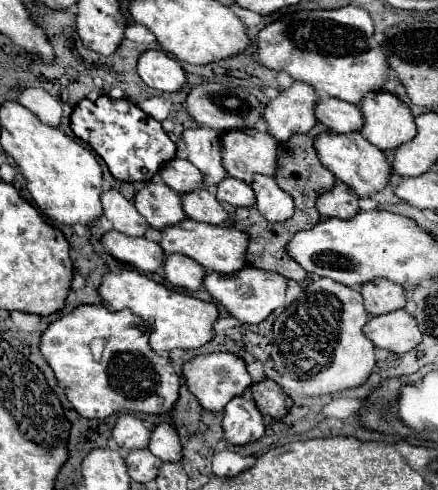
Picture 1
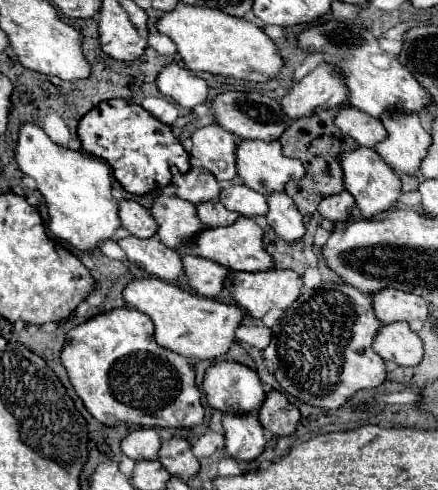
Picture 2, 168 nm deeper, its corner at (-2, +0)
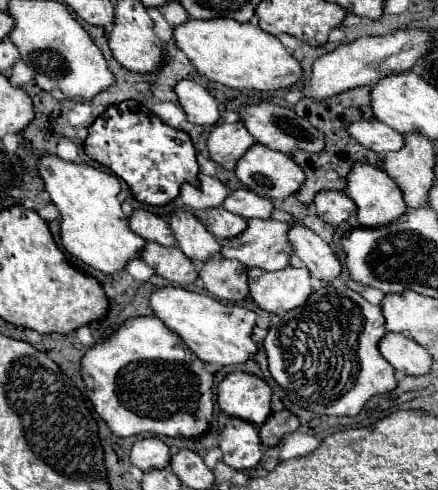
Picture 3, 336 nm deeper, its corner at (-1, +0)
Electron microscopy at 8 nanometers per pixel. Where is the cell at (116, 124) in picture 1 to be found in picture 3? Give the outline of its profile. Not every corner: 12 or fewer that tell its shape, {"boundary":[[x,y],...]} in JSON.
{"boundary":[[137,101],[95,119],[85,153],[157,207],[199,181],[189,135]]}

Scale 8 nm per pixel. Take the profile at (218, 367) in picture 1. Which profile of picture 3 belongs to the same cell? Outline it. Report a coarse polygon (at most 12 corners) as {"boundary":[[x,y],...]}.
{"boundary":[[229,373],[217,393],[229,415],[261,427],[271,387],[249,373]]}

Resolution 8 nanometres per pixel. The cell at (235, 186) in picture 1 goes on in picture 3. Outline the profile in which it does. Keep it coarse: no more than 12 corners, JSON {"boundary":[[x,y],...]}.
{"boundary":[[241,187],[225,209],[243,219],[269,219],[273,203]]}

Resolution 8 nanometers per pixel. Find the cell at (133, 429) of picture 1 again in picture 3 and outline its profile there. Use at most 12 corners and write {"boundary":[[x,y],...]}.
{"boundary":[[159,437],[139,439],[131,463],[143,471],[167,469],[171,449]]}

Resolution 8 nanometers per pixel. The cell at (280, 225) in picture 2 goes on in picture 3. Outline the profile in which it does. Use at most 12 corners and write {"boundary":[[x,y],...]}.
{"boundary":[[293,221],[289,241],[315,279],[339,277],[335,251],[317,233]]}

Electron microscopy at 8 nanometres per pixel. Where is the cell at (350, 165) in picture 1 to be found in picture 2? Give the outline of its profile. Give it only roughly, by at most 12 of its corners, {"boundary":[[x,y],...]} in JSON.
{"boundary":[[368,147],[340,155],[362,217],[400,199],[400,177]]}

